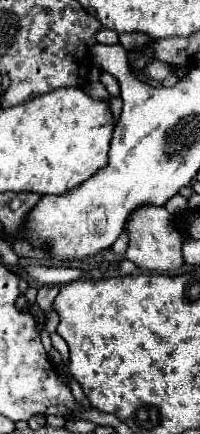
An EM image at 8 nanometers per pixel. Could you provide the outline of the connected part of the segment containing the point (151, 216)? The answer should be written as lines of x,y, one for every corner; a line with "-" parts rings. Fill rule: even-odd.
142,206
142,208
138,208
130,216
126,230
130,234
130,246
128,246
126,258
132,260
138,268
164,274
164,272
178,270
184,266
184,256
182,256
184,238
174,226
174,216
164,206

